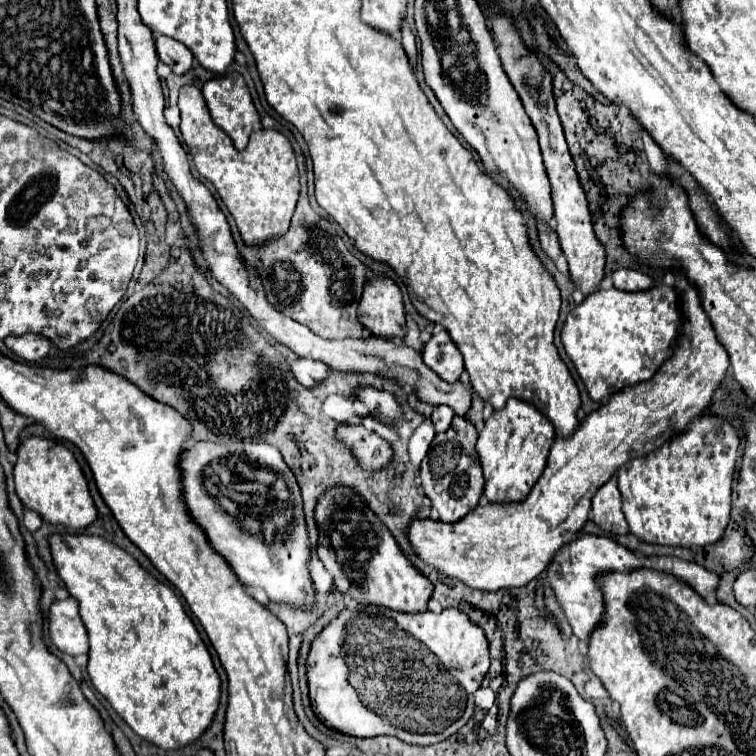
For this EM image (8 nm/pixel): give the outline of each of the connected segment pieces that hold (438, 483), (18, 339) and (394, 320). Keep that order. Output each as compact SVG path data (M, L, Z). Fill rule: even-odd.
M455 416L451 428L433 438L427 458L421 462L421 486L423 492L433 500L433 508L443 522L455 522L463 518L469 510L473 510L481 498L483 490L483 470L475 450L477 430L475 426L463 418Z
M23 334L23 336L9 336L5 338L9 350L13 350L19 358L27 362L39 362L53 350L53 342L41 334Z
M377 274L363 286L363 296L357 308L359 322L375 336L403 338L405 336L405 310L401 290L389 276Z

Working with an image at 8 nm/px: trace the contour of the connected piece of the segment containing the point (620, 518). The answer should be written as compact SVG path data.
M611 476L593 496L593 522L611 534L627 534L627 520L621 510L617 476Z

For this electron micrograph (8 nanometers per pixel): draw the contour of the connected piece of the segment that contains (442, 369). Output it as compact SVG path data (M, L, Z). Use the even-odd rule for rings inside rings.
M447 330L433 334L433 338L425 344L421 356L423 362L445 382L459 382L461 374L465 372L461 352L449 338Z

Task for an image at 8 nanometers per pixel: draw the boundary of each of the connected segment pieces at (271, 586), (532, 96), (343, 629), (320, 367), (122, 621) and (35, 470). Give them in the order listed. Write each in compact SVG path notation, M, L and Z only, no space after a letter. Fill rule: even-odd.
M197 442L185 450L181 456L181 470L183 470L183 486L185 486L185 502L195 518L195 522L207 532L213 548L225 556L225 560L231 564L235 570L237 578L245 582L247 586L259 586L267 592L269 600L281 602L281 604L291 604L299 610L315 610L315 588L309 572L309 560L311 560L311 548L309 548L309 534L307 534L307 524L305 518L295 518L293 528L287 532L287 536L277 542L277 544L267 544L261 536L249 534L245 528L239 526L239 522L233 522L233 514L229 514L217 498L213 498L205 484L203 484L203 474L205 468L229 454L245 454L251 462L259 464L261 468L269 468L273 472L283 474L287 486L297 484L295 474L291 468L285 464L281 458L281 452L269 444L257 444L257 442L233 442L233 444L215 444L215 442Z
M493 16L491 30L493 30L493 36L499 44L499 56L501 56L505 74L509 76L511 84L515 86L515 90L517 90L517 94L519 94L525 110L527 110L527 116L531 118L531 122L533 122L533 126L539 134L539 144L541 144L541 152L543 152L545 170L547 170L547 176L551 180L551 198L553 198L553 210L555 210L555 220L557 220L555 228L557 228L561 250L563 250L563 254L567 258L567 264L569 264L571 280L573 280L575 288L579 288L585 296L589 296L595 290L599 290L599 284L605 276L605 272L603 272L603 268L605 268L605 250L593 234L585 192L579 184L575 164L571 160L571 154L569 154L569 148L567 148L567 142L565 142L565 136L563 136L561 120L559 120L557 110L555 110L555 100L553 100L553 94L551 94L551 76L543 70L537 56L531 54L527 50L527 46L521 42L519 32L515 30L511 18Z
M353 606L353 610L345 608L311 644L311 652L307 658L307 678L309 678L309 696L311 696L311 706L315 710L315 714L329 726L335 728L343 734L349 736L359 736L359 738L369 738L369 736L395 736L403 742L411 742L411 740L445 740L451 734L459 732L467 720L473 716L473 694L475 690L481 686L487 670L489 670L489 642L485 632L473 624L467 614L463 614L457 608L445 608L441 614L433 614L433 612L423 612L423 614L403 614L403 612L395 612L395 610L387 610L387 608L379 608L379 606Z
M295 358L295 360L291 360L289 362L289 370L295 374L297 382L301 382L307 388L319 384L327 376L327 366L323 362L309 360L309 358Z
M53 534L49 538L59 578L79 600L83 624L89 634L87 674L95 690L143 740L161 750L181 750L199 740L211 726L221 698L221 680L211 654L195 624L185 614L177 594L155 580L139 562L119 546L87 534Z
M31 436L19 444L15 464L15 490L23 506L37 512L45 522L65 526L69 530L85 530L97 520L97 510L87 488L87 480L75 456L61 444Z

